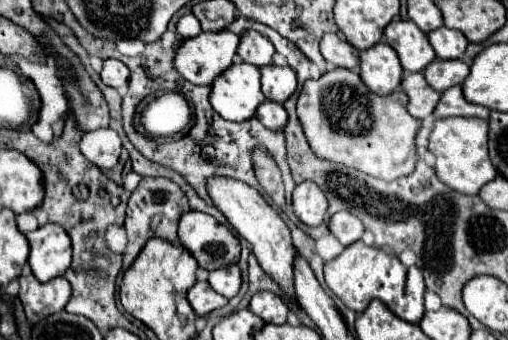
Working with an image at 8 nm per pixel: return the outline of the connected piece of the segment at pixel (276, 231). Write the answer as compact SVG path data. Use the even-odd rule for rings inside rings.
M213 175L207 179L205 189L213 201L213 205L227 217L227 221L231 223L231 227L245 239L251 243L253 253L259 261L259 265L263 267L263 271L267 271L267 275L271 279L275 279L283 291L287 291L287 295L291 299L295 299L293 295L293 259L295 259L295 247L291 243L291 233L285 225L285 221L279 217L279 213L267 205L267 201L261 197L261 193L239 181L233 177L223 177L223 175Z

